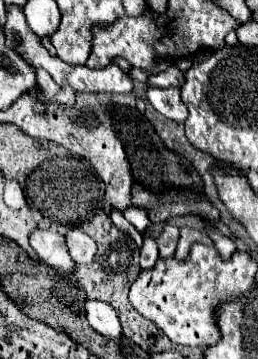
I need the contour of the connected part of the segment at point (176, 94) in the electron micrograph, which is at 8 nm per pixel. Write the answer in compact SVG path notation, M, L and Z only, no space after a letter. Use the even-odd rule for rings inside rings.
M149 88L147 102L169 120L175 120L175 122L187 120L187 106L181 100L179 88Z

